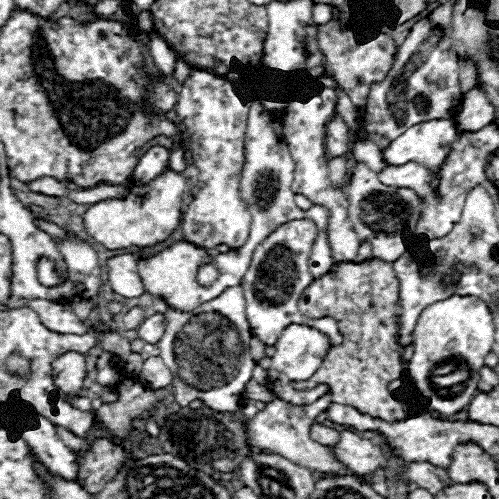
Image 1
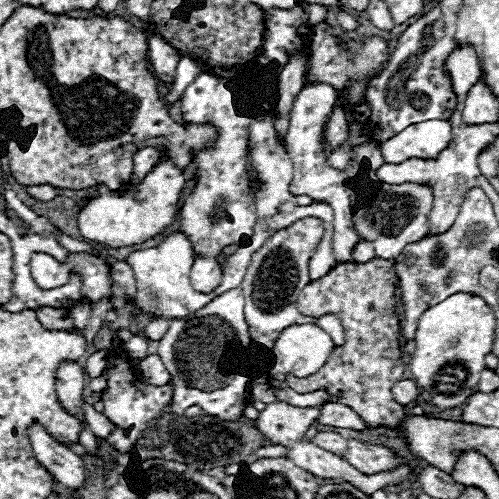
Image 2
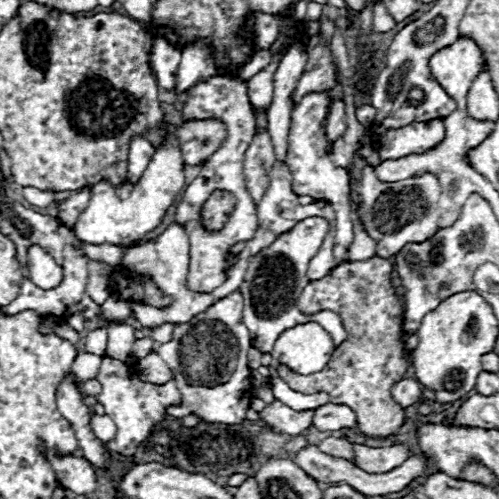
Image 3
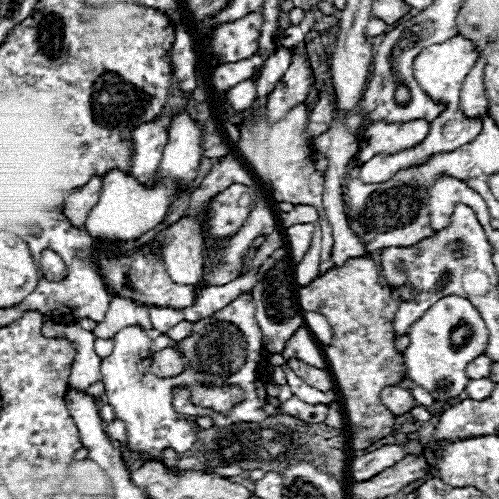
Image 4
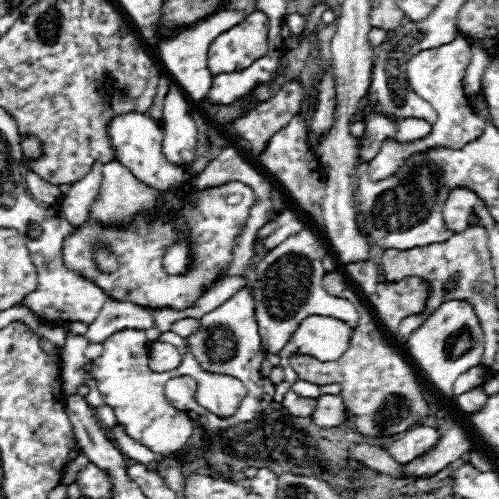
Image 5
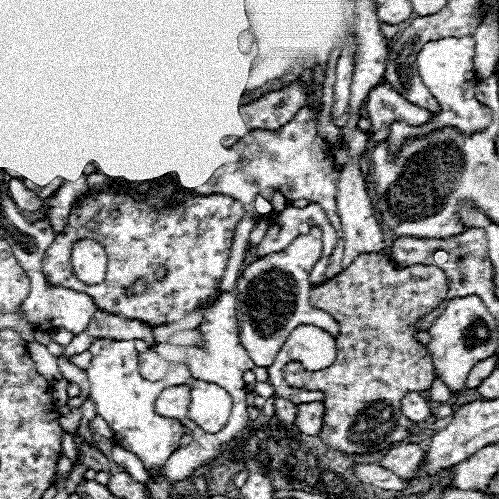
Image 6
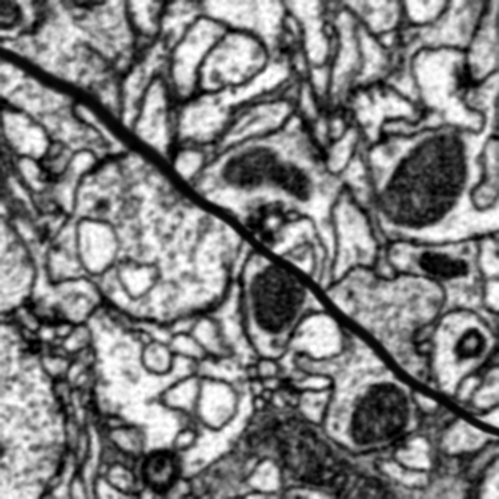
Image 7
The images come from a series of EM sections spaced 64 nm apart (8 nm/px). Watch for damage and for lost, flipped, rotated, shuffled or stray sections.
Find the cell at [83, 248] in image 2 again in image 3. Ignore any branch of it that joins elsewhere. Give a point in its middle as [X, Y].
[109, 254]

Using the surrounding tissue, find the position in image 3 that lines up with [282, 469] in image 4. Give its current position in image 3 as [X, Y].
[263, 475]

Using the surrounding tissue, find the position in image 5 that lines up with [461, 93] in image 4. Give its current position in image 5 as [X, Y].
[461, 97]

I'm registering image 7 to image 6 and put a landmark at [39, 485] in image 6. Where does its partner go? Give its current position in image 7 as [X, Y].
[45, 477]

